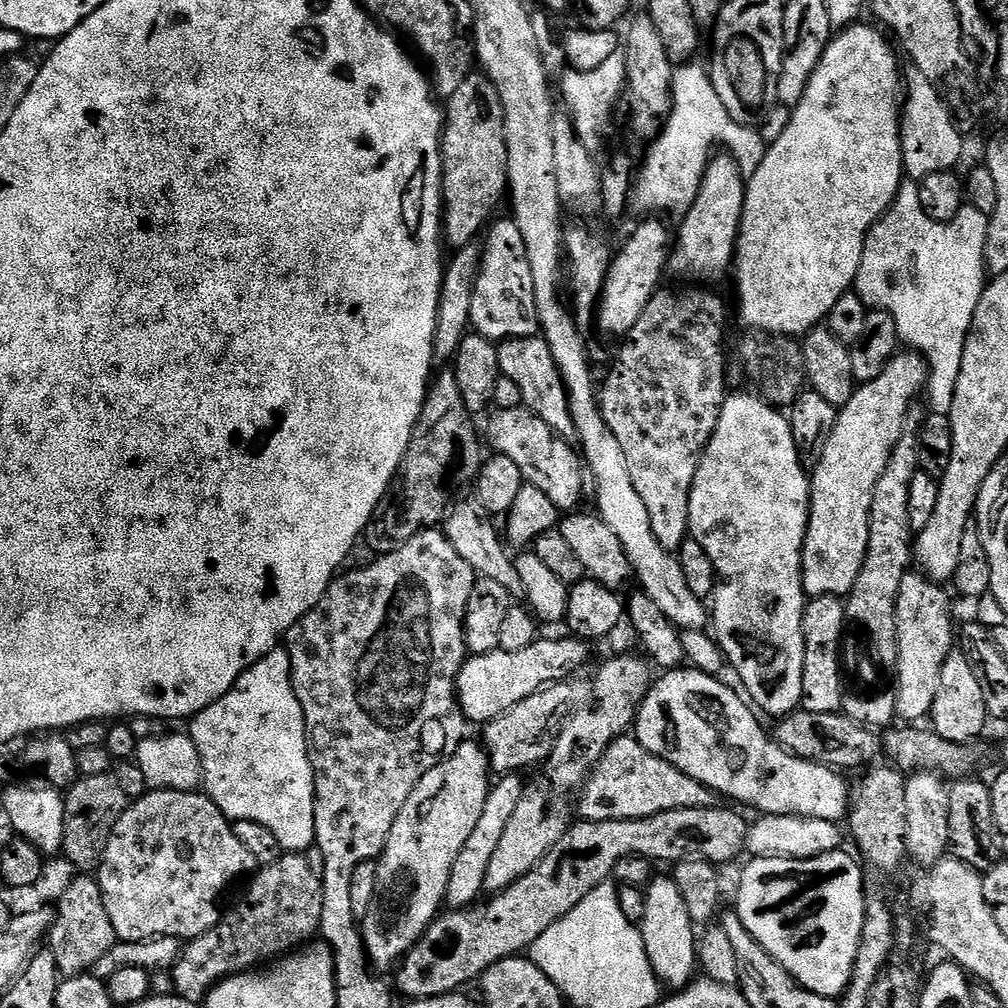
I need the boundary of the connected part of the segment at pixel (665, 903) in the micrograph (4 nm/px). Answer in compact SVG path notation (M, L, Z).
M671 875L659 876L647 885L643 893L644 921L639 921L638 927L644 939L648 961L661 985L684 986L693 979L692 971L698 968L698 932L695 932L694 921L686 910L686 902L682 902L675 879Z

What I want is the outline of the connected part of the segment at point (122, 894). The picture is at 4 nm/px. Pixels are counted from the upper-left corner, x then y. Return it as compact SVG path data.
M148 790L133 802L130 810L126 810L126 814L122 814L122 818L118 818L118 822L110 834L110 842L104 851L104 860L98 869L98 879L100 889L104 895L104 901L106 902L106 914L110 914L110 922L114 922L114 934L117 941L142 942L155 936L172 936L176 940L187 942L198 938L202 934L206 934L220 922L222 908L216 905L216 899L223 894L224 887L231 880L238 879L243 872L249 871L248 873L251 873L256 867L256 859L242 847L242 842L238 842L228 817L222 814L222 810L218 810L215 802L203 791L179 792L178 790L162 790L157 792Z

